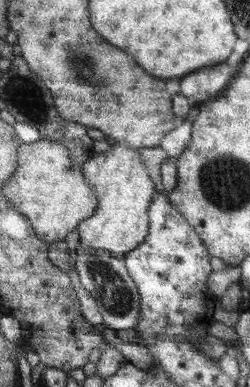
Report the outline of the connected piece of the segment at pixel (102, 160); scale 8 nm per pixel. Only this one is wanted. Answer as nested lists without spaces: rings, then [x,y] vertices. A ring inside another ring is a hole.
[[[115,142],[110,145],[106,151],[95,152],[92,158],[89,158],[82,166],[84,174],[87,176],[89,183],[92,184],[99,200],[99,208],[91,218],[86,219],[77,226],[80,241],[85,245],[101,248],[110,251],[115,257],[124,259],[124,255],[139,247],[148,235],[151,229],[151,221],[148,219],[148,212],[151,210],[153,193],[155,193],[155,185],[149,177],[149,171],[145,169],[137,148]]]

